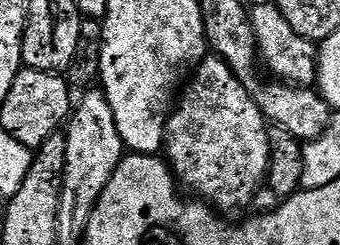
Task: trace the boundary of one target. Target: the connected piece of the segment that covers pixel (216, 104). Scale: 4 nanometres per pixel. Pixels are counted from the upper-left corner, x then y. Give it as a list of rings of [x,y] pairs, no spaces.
[[[207,55],[185,85],[176,107],[171,111],[170,120],[166,123],[164,156],[179,185],[186,187],[187,184],[194,191],[191,193],[195,197],[201,198],[222,214],[238,212],[241,208],[248,207],[253,202],[258,187],[267,183],[272,168],[268,121],[250,97],[248,89],[238,81],[236,74],[219,56]]]

